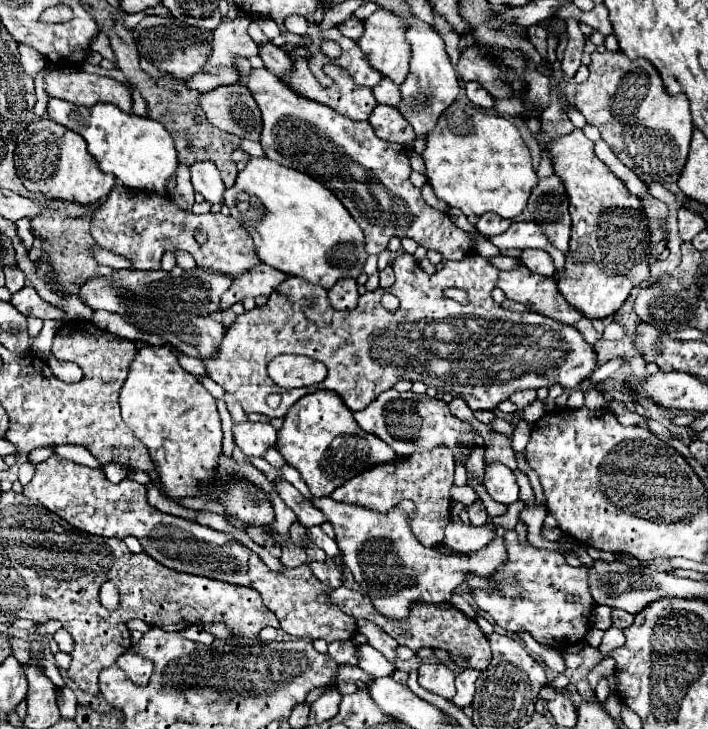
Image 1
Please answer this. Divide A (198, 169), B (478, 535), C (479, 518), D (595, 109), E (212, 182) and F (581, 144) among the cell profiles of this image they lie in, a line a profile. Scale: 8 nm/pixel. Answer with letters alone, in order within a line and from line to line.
A E
B
C
D
F

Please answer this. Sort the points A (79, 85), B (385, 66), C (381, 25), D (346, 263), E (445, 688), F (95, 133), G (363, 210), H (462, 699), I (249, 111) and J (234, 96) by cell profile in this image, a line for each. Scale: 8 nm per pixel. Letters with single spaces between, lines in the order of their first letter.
A
B C
D
E
F
G
H
I J

